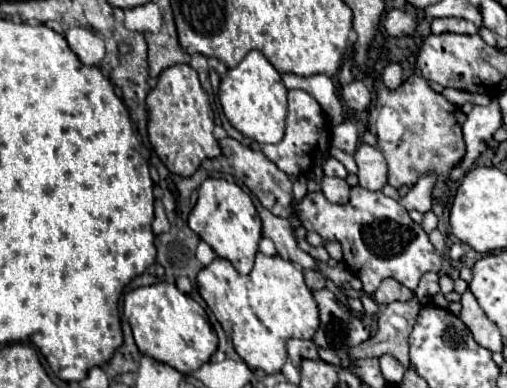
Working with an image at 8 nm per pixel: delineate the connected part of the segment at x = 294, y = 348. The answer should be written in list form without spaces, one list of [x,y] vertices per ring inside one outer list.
[[[290,340],[288,342],[288,356],[290,356],[292,364],[296,368],[300,368],[300,362],[304,358],[316,360],[318,358],[318,350],[316,350],[316,344],[312,340]]]

